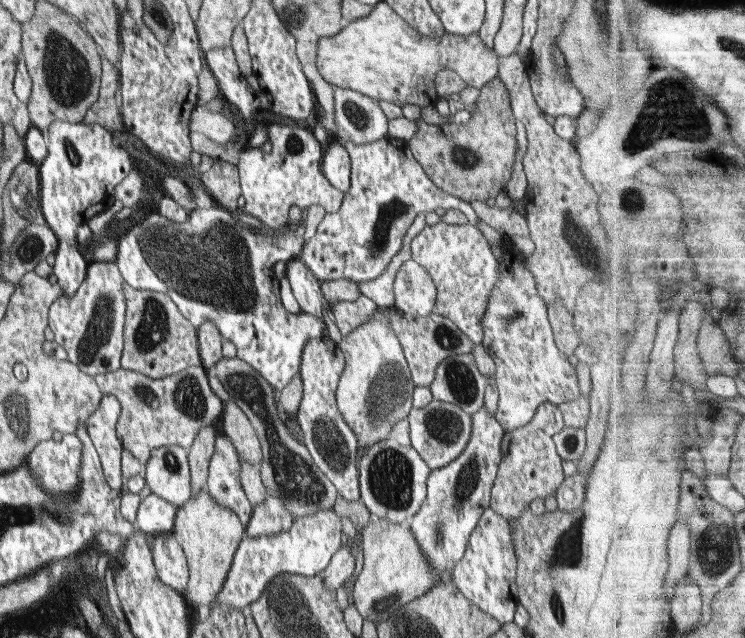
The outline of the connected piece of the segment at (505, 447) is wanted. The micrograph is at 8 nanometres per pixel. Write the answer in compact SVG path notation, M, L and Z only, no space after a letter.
M544 402L540 404L532 420L519 429L509 430L501 444L502 462L497 478L491 488L489 507L502 518L510 521L522 515L532 500L546 500L555 494L566 478L562 469L562 459L558 454L553 436L565 427L564 417L558 405Z

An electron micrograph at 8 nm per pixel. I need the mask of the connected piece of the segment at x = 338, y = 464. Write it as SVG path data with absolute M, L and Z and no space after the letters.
M320 336L317 338L310 338L310 341L306 343L302 352L299 370L303 382L302 399L296 416L297 421L301 426L301 431L305 436L303 444L309 450L310 457L316 462L316 467L322 470L322 473L337 488L338 494L340 494L342 498L345 498L348 502L352 502L352 500L361 498L359 489L359 471L357 468L360 450L358 444L359 438L350 428L350 425L344 420L344 417L340 410L338 410L336 404L336 388L338 387L342 371L344 371L344 364L344 354L339 350L337 344L331 340L329 341L329 337Z

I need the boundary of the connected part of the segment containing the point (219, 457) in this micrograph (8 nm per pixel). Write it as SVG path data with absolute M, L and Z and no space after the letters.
M218 436L211 457L206 489L207 493L220 506L230 509L246 528L253 513L253 506L248 500L240 478L241 459L226 436Z

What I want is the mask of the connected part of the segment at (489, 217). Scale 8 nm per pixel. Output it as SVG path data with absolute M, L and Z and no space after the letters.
M473 200L471 207L475 210L476 217L508 239L512 239L514 236L527 236L531 233L526 218L520 216L513 206L500 208L495 204L491 207L486 201Z

